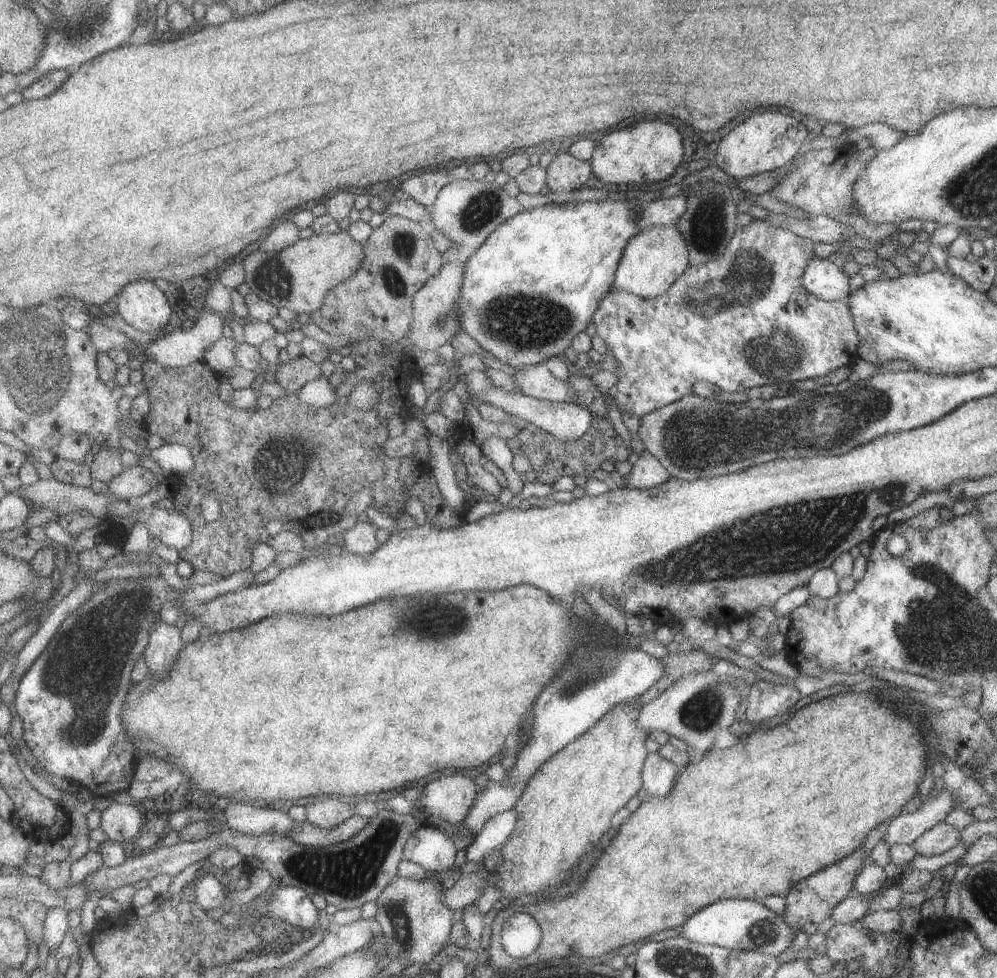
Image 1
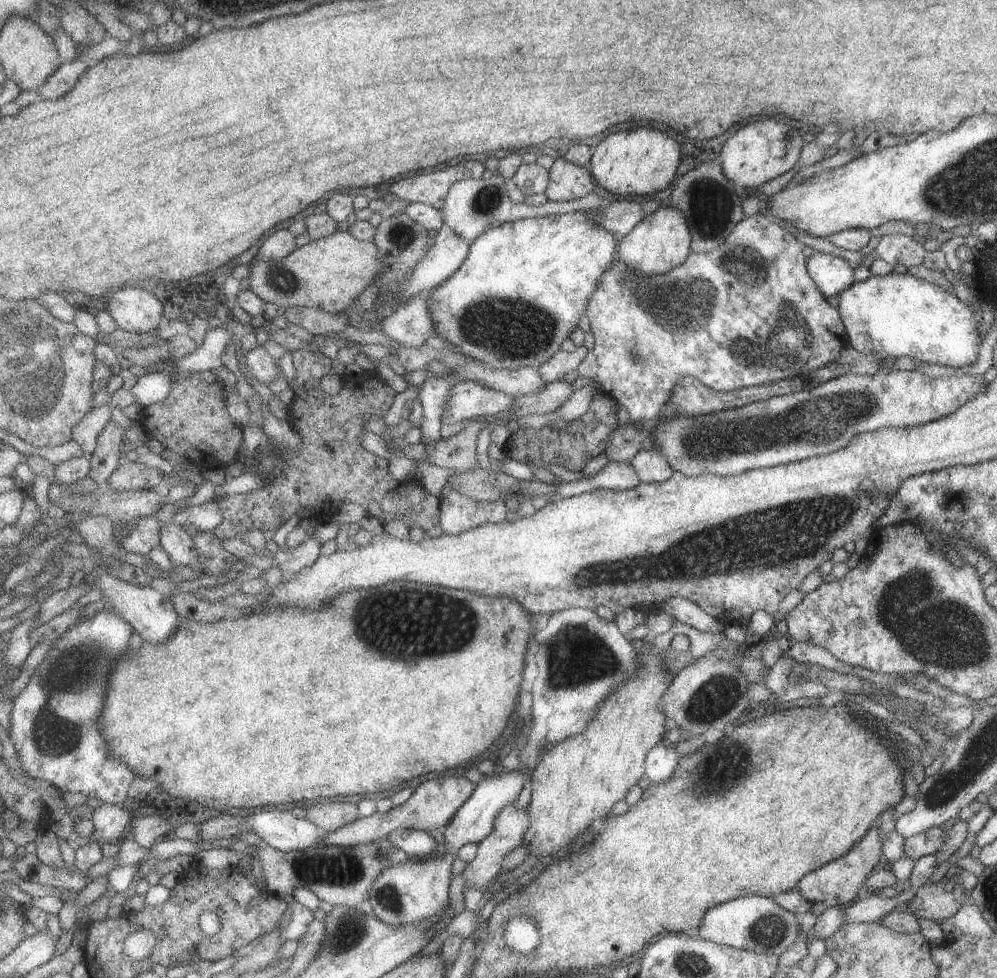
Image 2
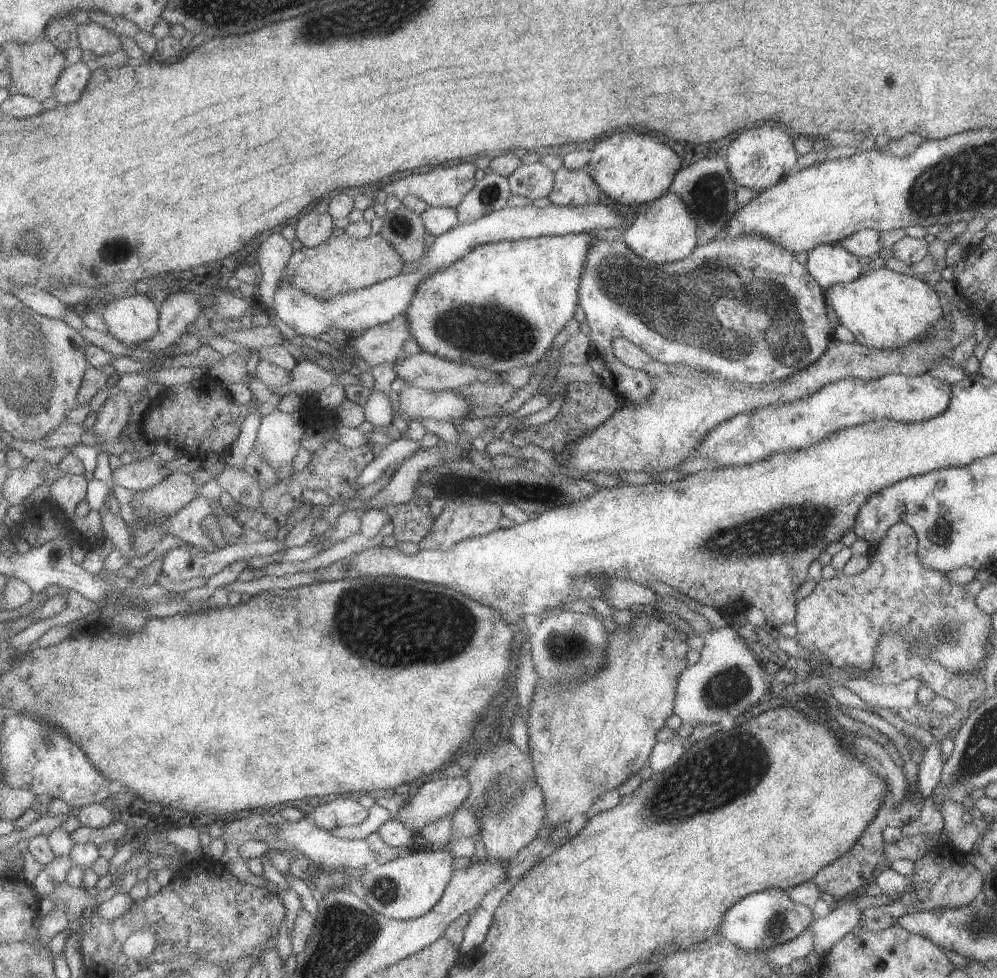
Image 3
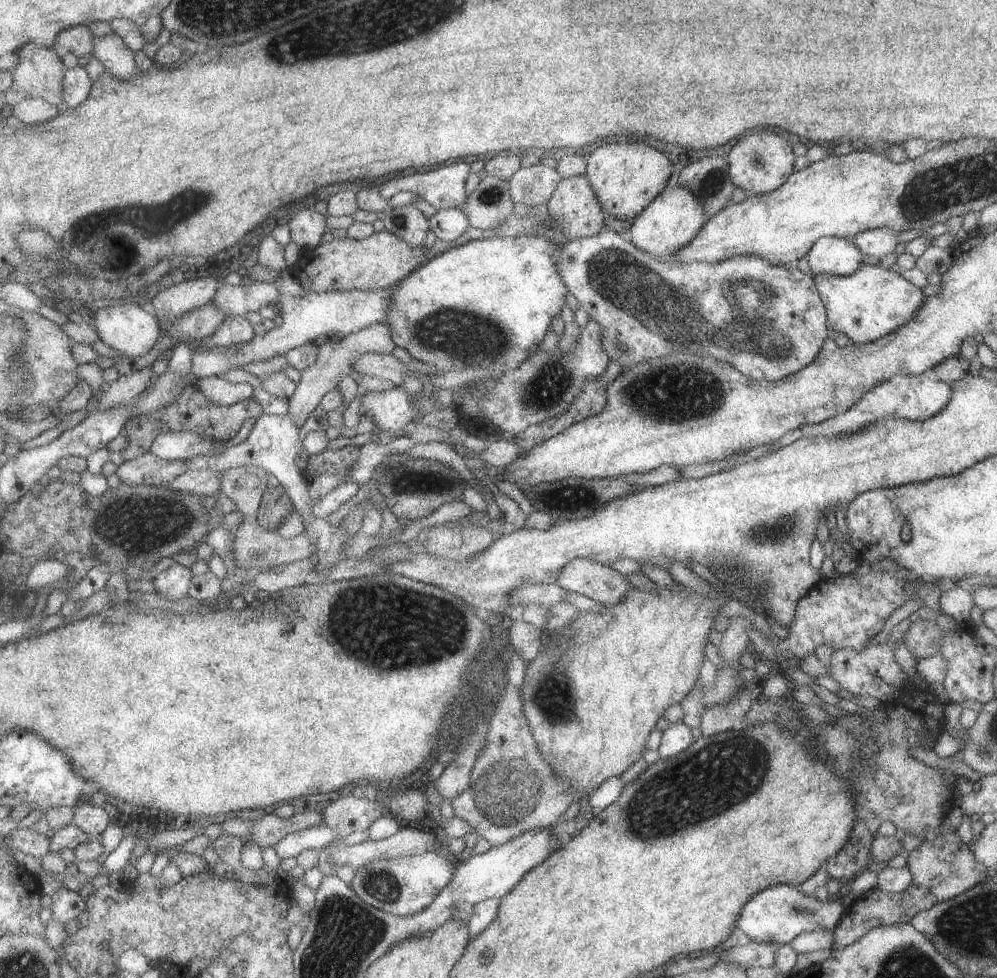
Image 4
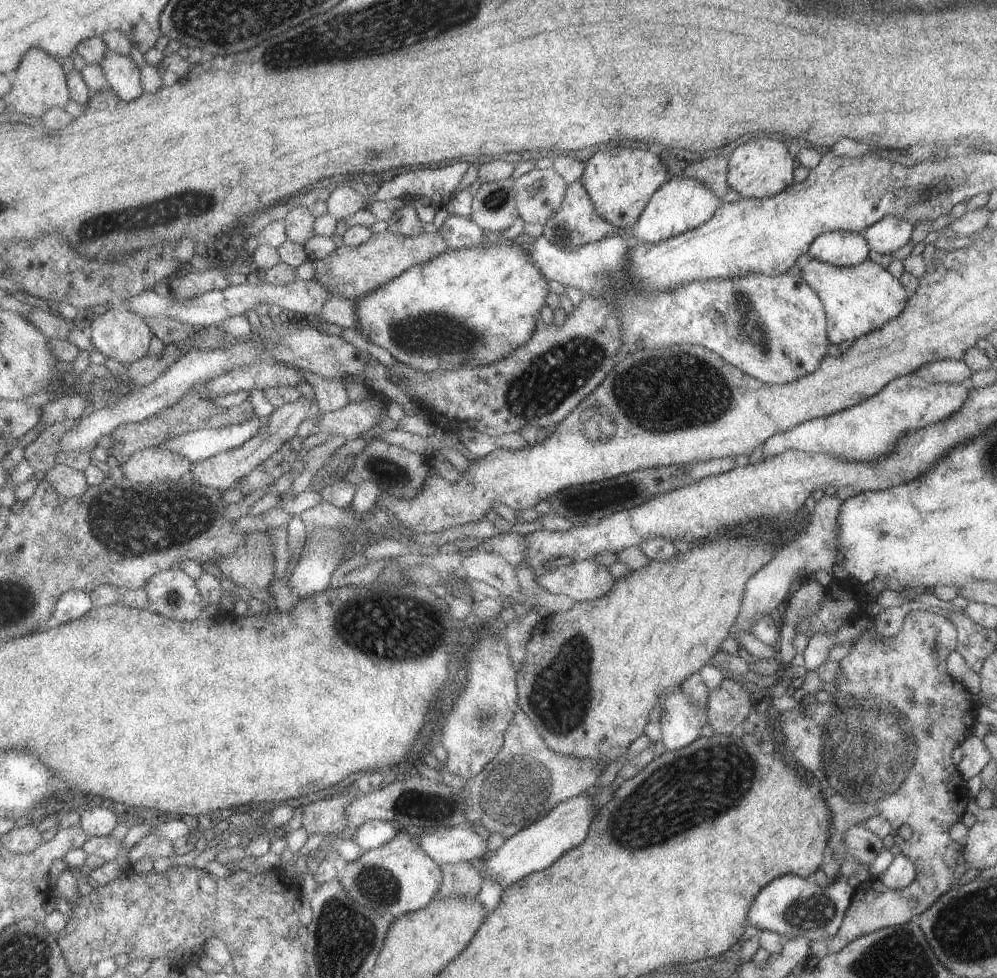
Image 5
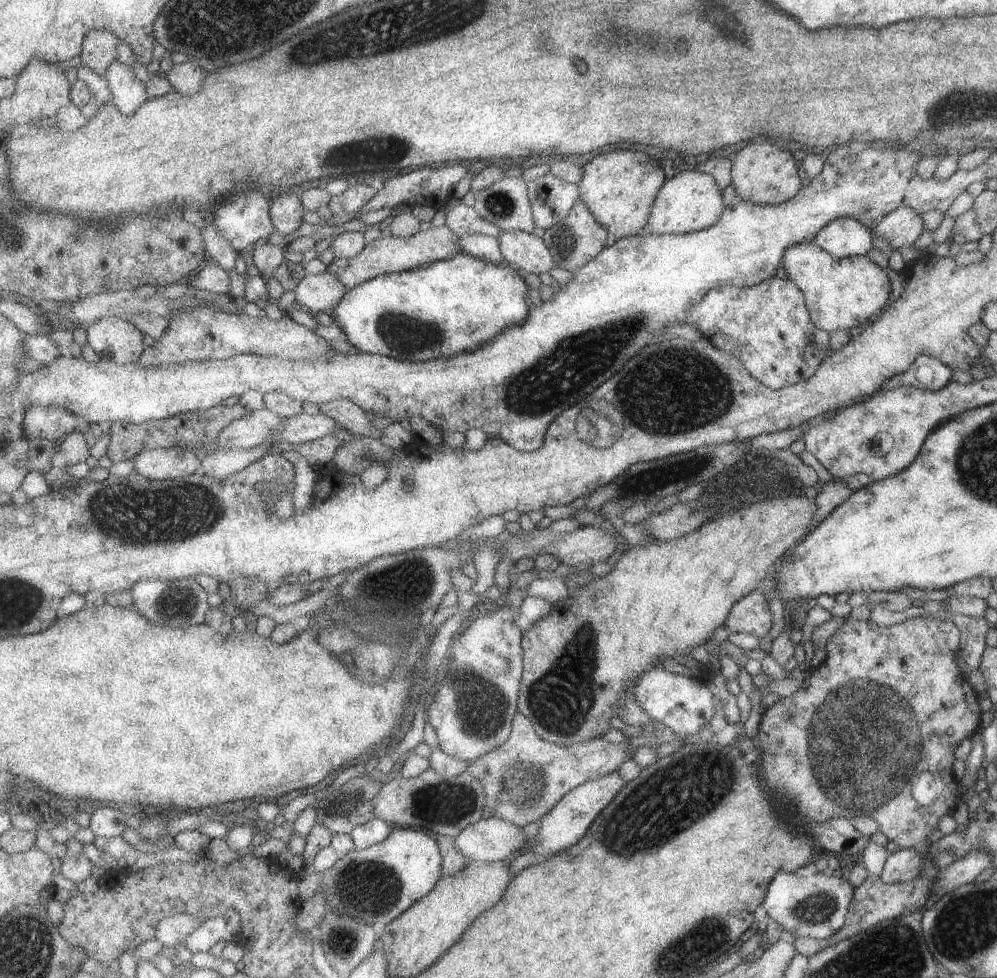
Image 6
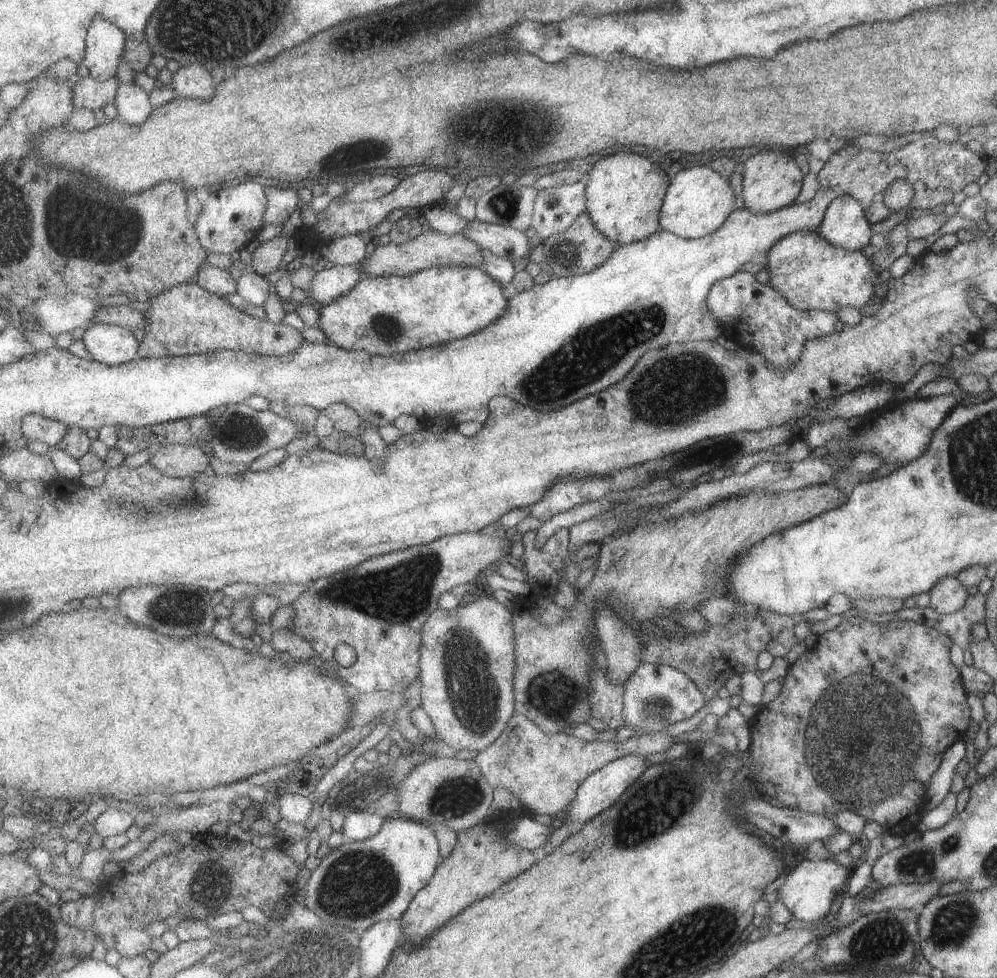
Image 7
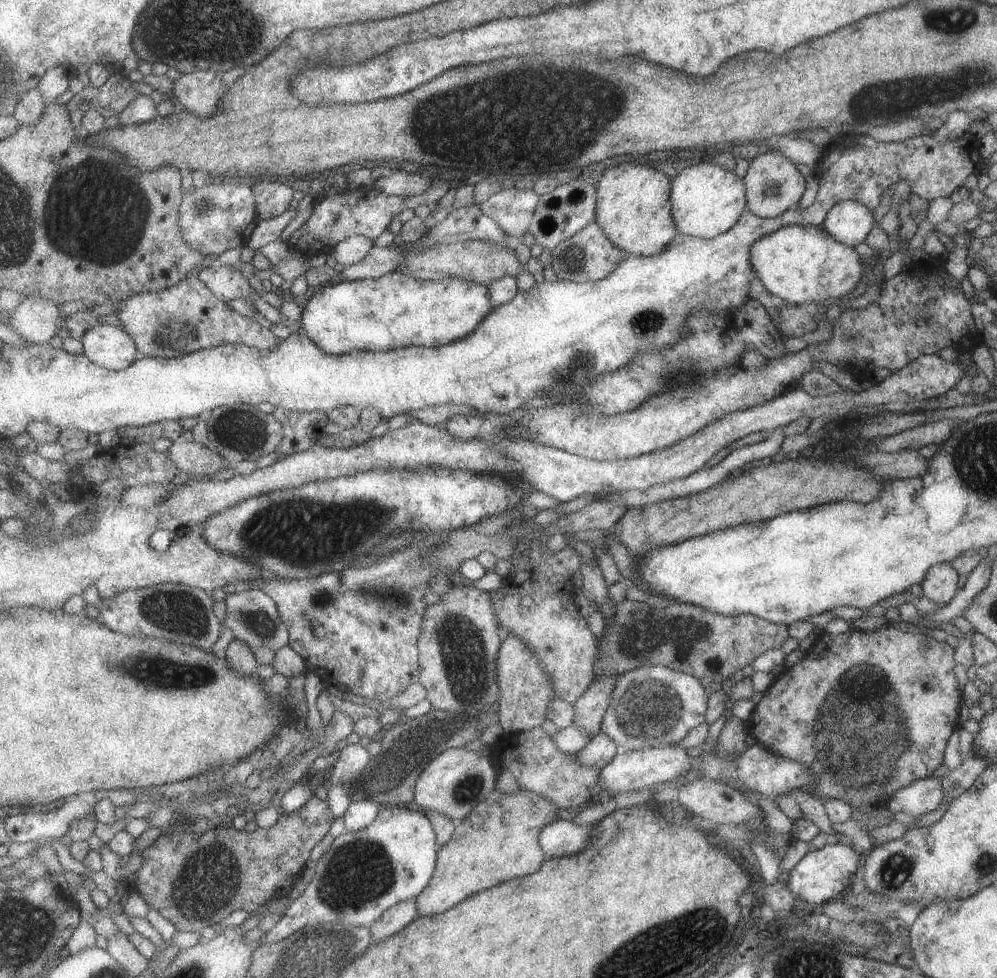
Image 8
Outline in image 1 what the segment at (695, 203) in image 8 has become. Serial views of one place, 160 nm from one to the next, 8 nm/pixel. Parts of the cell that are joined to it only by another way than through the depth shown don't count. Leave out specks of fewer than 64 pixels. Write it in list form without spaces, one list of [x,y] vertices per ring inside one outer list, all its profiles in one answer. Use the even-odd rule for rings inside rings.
[[[655,225],[639,230],[628,240],[620,256],[613,288],[633,293],[641,298],[663,294],[672,282],[688,268],[688,250],[685,239],[675,225]]]

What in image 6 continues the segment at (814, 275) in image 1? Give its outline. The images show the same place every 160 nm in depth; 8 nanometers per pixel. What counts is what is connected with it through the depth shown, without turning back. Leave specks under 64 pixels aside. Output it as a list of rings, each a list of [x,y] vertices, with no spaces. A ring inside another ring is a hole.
[[[837,218],[817,232],[813,244],[834,258],[866,256],[872,250],[873,235],[853,218]]]

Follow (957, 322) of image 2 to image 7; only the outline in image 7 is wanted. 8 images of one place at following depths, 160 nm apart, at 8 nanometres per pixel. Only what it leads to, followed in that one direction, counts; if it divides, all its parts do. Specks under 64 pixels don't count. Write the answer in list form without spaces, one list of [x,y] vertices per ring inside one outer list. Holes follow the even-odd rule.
[[[798,231],[777,240],[766,255],[766,271],[769,274],[767,285],[775,290],[790,306],[801,311],[837,311],[841,306],[855,309],[863,308],[873,297],[873,286],[879,280],[879,273],[872,270],[871,261],[860,251],[851,251],[833,247],[815,231]]]

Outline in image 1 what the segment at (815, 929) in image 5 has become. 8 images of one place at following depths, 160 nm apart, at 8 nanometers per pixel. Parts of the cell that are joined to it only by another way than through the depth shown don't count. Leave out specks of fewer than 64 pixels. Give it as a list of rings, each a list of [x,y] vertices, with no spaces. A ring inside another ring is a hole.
[[[745,898],[725,899],[705,905],[682,925],[683,936],[691,942],[740,951],[755,951],[772,957],[777,957],[792,944],[796,933],[781,915],[769,910],[758,900]]]

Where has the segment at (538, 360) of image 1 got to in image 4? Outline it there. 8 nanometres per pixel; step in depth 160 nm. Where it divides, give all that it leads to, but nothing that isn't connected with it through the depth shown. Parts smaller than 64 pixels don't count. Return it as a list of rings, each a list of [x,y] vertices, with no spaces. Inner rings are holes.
[[[555,234],[515,238],[495,236],[486,240],[471,241],[464,246],[449,246],[442,254],[419,267],[408,279],[404,279],[394,288],[393,302],[389,306],[391,310],[389,310],[389,322],[387,324],[391,326],[393,340],[397,342],[397,347],[405,349],[412,359],[437,366],[440,371],[459,371],[463,367],[471,367],[488,369],[497,374],[503,374],[517,370],[521,364],[524,364],[535,352],[539,351],[539,346],[545,340],[547,332],[551,331],[550,326],[553,318],[560,314],[563,306],[567,306],[567,292],[570,291],[561,274],[560,265],[557,264],[561,254],[562,241],[563,239]]]

